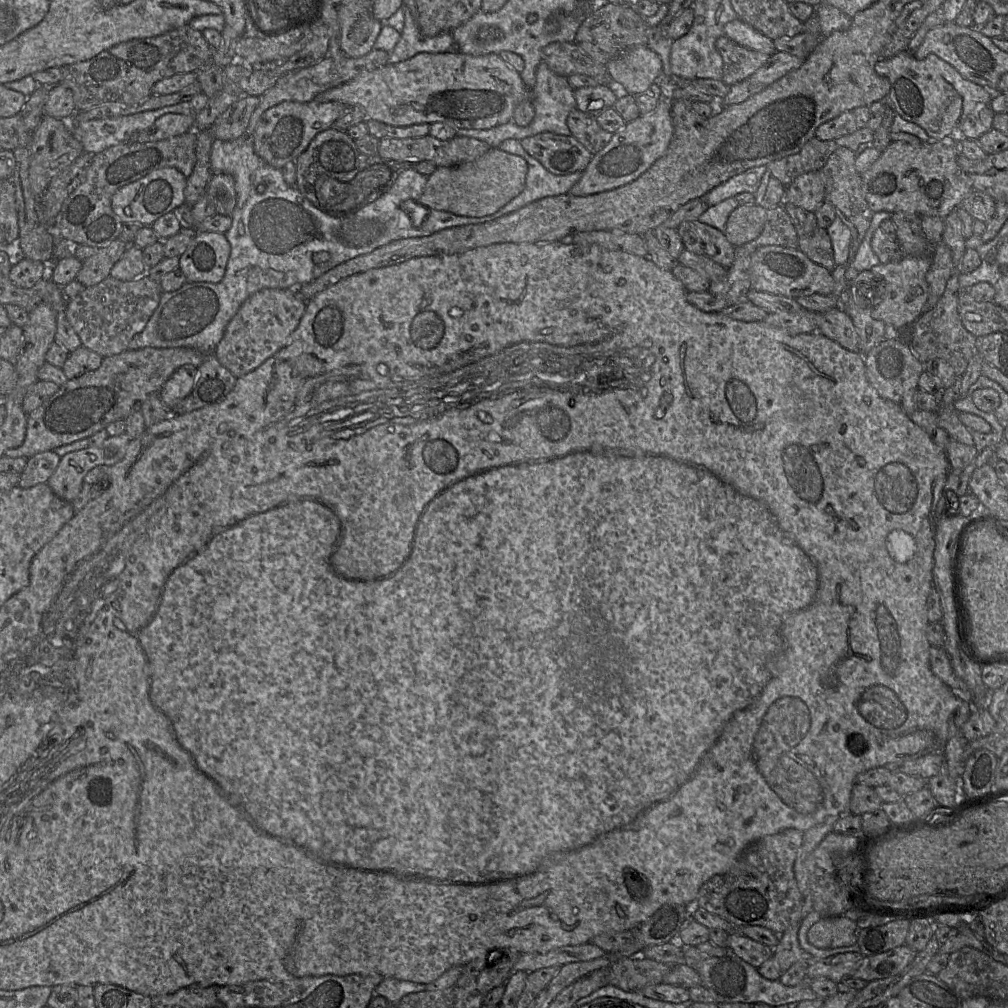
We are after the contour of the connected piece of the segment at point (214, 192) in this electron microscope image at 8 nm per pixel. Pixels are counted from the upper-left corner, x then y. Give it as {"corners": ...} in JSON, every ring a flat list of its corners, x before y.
{"corners":[[213,173,207,183,205,195,216,214,231,216,237,203,234,177,226,173]]}

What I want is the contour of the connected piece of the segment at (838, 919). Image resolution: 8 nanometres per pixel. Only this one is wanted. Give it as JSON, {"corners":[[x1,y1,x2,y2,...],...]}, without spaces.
{"corners":[[844,915,822,917,807,933,808,942,818,949,847,947,857,943,858,927]]}

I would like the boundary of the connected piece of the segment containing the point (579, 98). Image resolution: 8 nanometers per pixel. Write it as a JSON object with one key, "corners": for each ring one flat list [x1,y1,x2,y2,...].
{"corners":[[607,84,574,89,577,109,591,116,598,116,612,108,617,97]]}

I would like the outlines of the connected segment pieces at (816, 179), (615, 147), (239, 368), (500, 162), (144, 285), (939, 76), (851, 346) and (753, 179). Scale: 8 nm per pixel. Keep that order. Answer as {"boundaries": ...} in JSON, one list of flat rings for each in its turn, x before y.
{"boundaries":[[[820,171,796,177,786,188,784,203,813,212,825,201,825,187]],[[663,97,651,113,640,115,612,135,608,144,592,156,582,171,581,178,568,193,574,196,587,196,632,182,664,155,673,131,671,101]],[[266,288,254,293,244,301,226,326,214,355,236,378,246,375,287,345,305,308,306,302,297,288]],[[491,148,474,161,457,166,437,167,428,176,418,204,427,209,448,211,459,216,491,215,520,194,526,182,526,161,499,148]],[[146,274,132,281,107,277,68,299,66,317,84,347,103,357,128,350,131,340,140,334,158,307,162,289]],[[905,50,877,62,875,70,890,82,887,102,895,112,923,128,933,141,958,136,959,127,967,116,978,107,989,105,994,94,964,78,958,70,933,53,918,60]],[[836,307,824,313,817,313,817,332,837,342,852,352,859,352,859,335,852,319,843,310]],[[766,165,748,169,742,174,736,175,726,182,716,186,711,191,700,197,709,206,716,205,725,199,735,197,744,192,755,194,760,185]]]}

